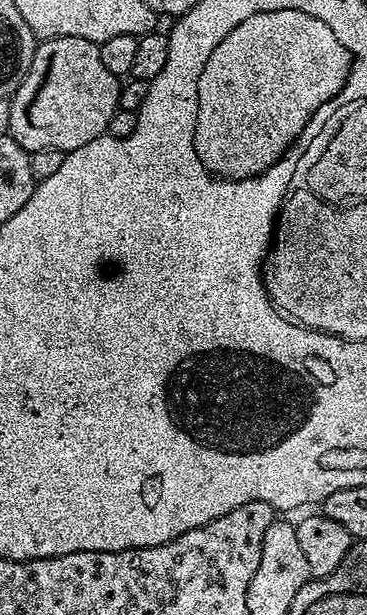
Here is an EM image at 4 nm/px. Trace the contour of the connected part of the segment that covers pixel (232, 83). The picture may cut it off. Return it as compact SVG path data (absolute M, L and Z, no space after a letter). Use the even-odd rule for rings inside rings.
M238 27L217 41L212 50L215 59L206 66L200 82L196 143L202 164L216 176L228 180L248 178L274 166L324 100L334 98L343 88L328 80L328 72L332 72L328 68L328 56L324 56L324 64L316 64L320 56L304 56L312 64L300 64L300 56L296 60L288 56L292 52L292 40L272 40L272 36L264 36L264 28Z

